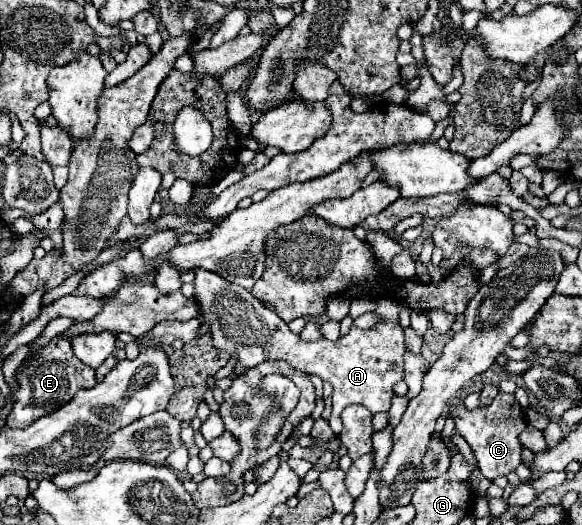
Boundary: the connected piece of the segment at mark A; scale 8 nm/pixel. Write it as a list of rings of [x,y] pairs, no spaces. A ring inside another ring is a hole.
[[[196,268],[194,274],[194,298],[200,308],[200,322],[204,326],[208,324],[212,348],[236,356],[236,374],[266,360],[286,360],[290,366],[300,368],[306,374],[318,374],[324,382],[334,386],[330,428],[336,434],[342,432],[340,414],[350,404],[360,404],[372,414],[386,412],[390,408],[390,398],[394,394],[392,386],[404,376],[404,330],[399,324],[398,301],[395,298],[381,297],[377,300],[385,303],[385,310],[380,310],[380,316],[389,318],[390,315],[390,320],[384,319],[384,322],[378,322],[366,330],[352,326],[350,332],[338,340],[320,338],[316,342],[306,342],[294,334],[284,320],[278,320],[274,310],[256,300],[250,290],[238,284],[230,284],[218,274],[202,268]],[[391,310],[394,310],[394,317]]]

